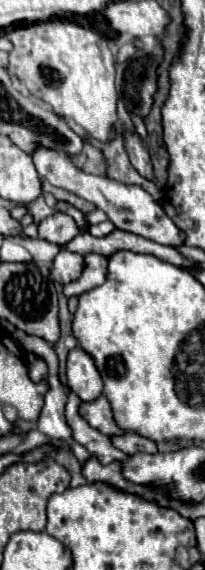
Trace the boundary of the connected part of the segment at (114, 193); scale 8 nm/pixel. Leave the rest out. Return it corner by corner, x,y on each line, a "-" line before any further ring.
38,147
32,153
32,159
34,159
34,165
36,165
36,169
38,169
38,173
40,173
42,179
46,179
54,187
62,187
62,189
66,189
66,191
70,191
70,193
74,193
74,195
90,201
98,209
102,209
108,215
108,219
116,225
116,229
122,229
122,231
146,237
146,239
156,241
160,245
170,245
170,247
184,245
184,231
180,231
172,223
172,219
166,215
166,211
162,209
162,205
158,201
154,201
152,195
148,191
144,191
142,187
118,183
118,181
114,181
110,177
104,177
104,175
84,173
82,169
78,169
72,163
70,157
58,153
58,151
52,151
52,149

